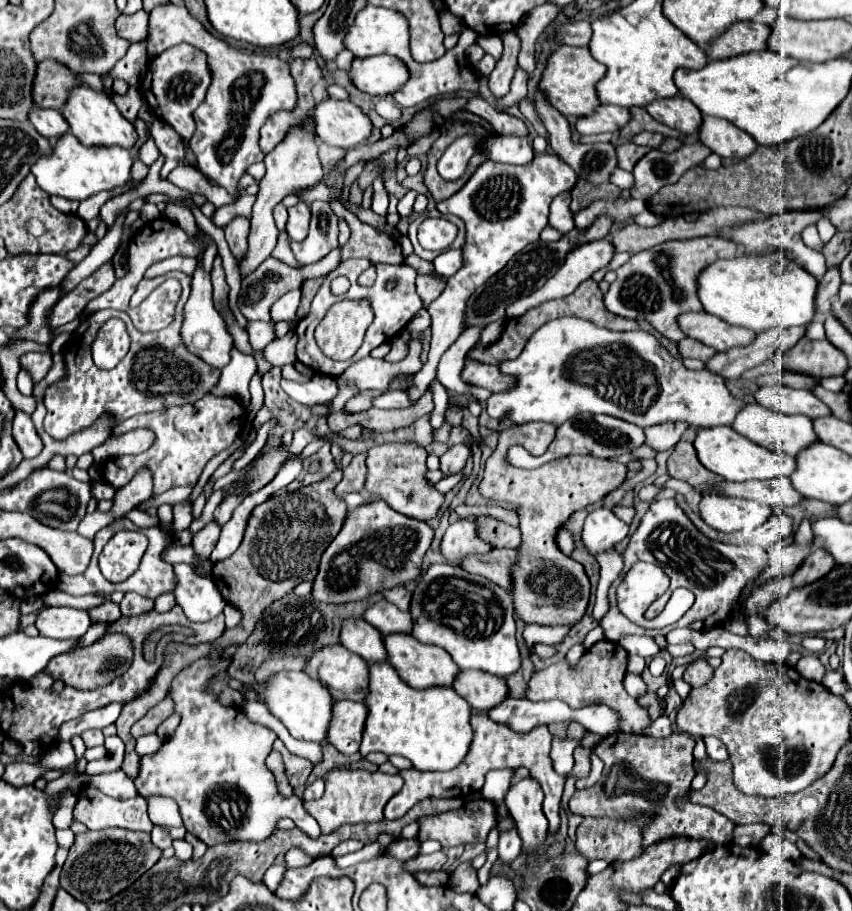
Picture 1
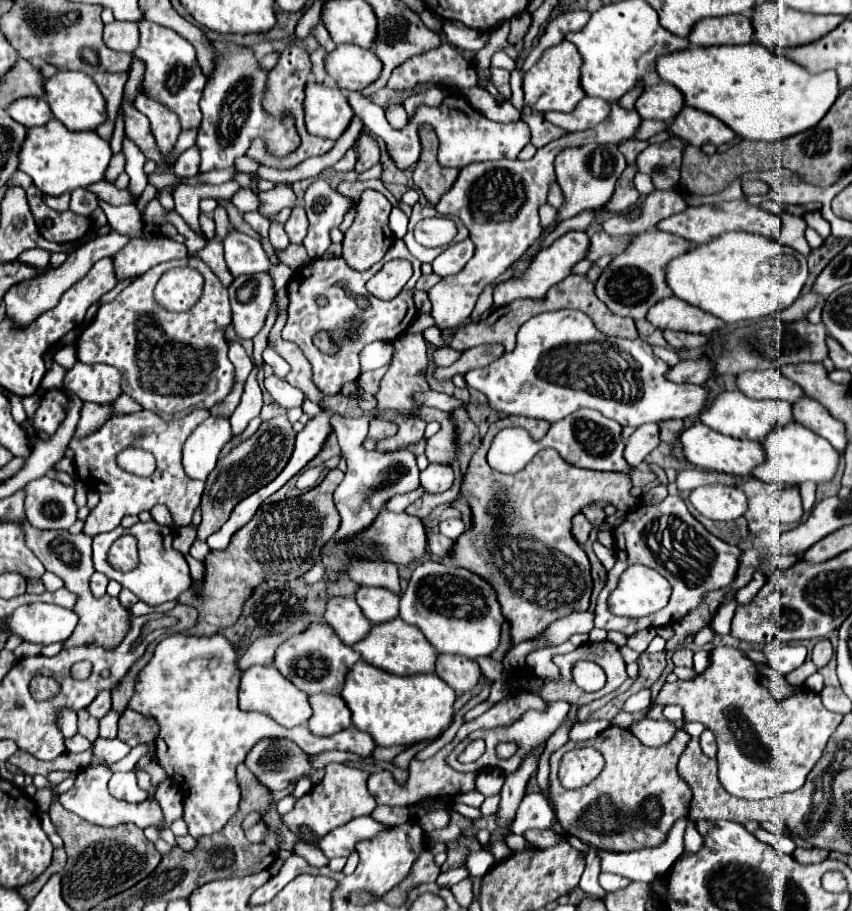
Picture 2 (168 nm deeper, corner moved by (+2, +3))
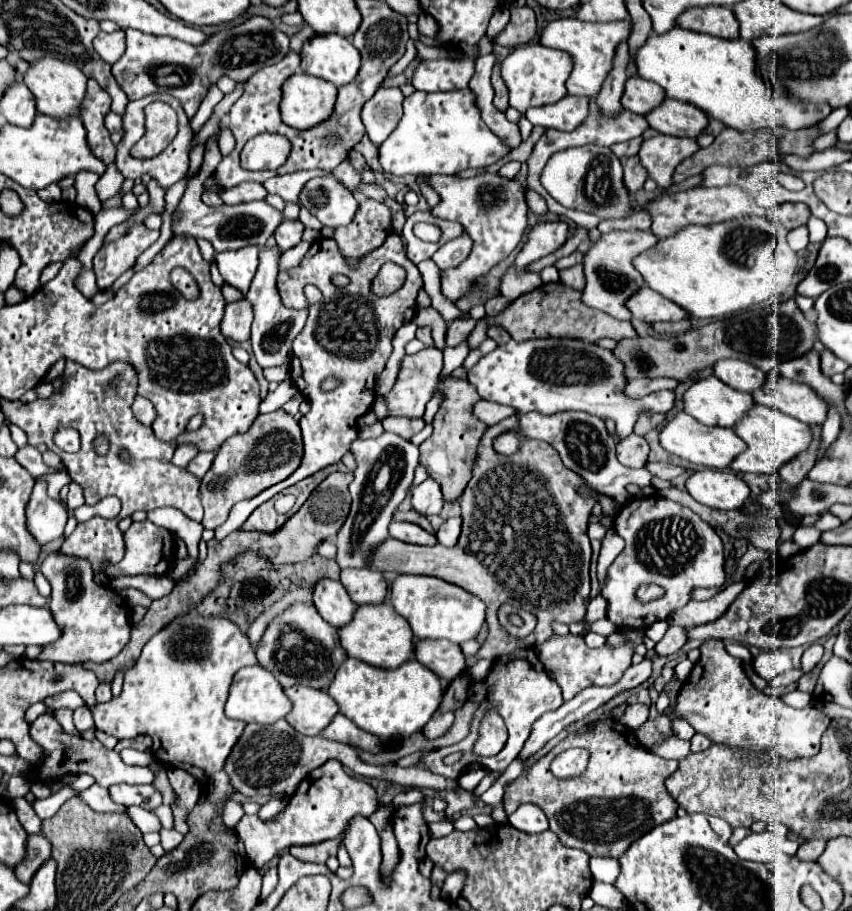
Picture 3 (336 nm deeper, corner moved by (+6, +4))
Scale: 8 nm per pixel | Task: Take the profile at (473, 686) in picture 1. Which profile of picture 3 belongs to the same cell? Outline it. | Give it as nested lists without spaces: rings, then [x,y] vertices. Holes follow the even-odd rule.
[[[414,641],[414,657],[436,673],[444,683],[450,683],[464,671],[464,653],[452,641]]]

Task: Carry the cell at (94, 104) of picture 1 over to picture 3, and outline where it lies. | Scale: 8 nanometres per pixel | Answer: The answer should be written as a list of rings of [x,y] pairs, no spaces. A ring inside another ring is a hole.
[[[46,57],[42,61],[30,63],[28,71],[24,73],[24,83],[36,99],[36,111],[38,113],[62,119],[62,117],[70,117],[70,115],[80,113],[80,103],[84,99],[88,79],[76,65],[72,65],[68,61],[60,61],[56,57]]]

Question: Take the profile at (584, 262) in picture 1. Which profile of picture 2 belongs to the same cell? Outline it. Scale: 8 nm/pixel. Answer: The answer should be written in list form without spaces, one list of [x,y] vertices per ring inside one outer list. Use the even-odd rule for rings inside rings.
[[[572,230],[572,232],[564,234],[564,236],[560,236],[550,248],[544,248],[544,250],[540,250],[536,254],[536,258],[530,264],[528,272],[520,280],[514,280],[514,282],[512,280],[506,280],[506,282],[502,282],[500,286],[494,288],[494,304],[500,308],[500,306],[506,306],[506,304],[510,304],[510,302],[514,302],[518,298],[544,298],[546,292],[554,284],[558,284],[564,278],[568,278],[572,274],[572,268],[580,260],[586,258],[586,250],[590,248],[590,242],[588,240],[590,240],[588,234],[586,232],[578,232],[578,230]]]

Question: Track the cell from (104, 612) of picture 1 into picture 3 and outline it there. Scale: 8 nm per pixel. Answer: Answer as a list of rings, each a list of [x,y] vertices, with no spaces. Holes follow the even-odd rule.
[[[56,551],[46,557],[40,571],[52,587],[48,609],[56,625],[62,629],[62,637],[50,645],[44,645],[36,659],[72,665],[84,661],[102,663],[116,657],[130,641],[132,621],[128,603],[116,591],[94,583],[92,565],[80,557],[62,557]]]

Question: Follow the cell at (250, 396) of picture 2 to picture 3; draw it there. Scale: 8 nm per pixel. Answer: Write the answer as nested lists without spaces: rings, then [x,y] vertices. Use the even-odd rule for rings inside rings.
[[[198,453],[198,455],[192,459],[192,463],[188,463],[186,471],[188,471],[188,473],[192,473],[194,477],[202,479],[202,477],[206,475],[206,471],[210,469],[212,459],[214,459],[214,453]]]

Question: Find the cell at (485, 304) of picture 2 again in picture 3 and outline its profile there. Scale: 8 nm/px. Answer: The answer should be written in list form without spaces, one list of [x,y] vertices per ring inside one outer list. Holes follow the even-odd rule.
[[[570,147],[566,151],[556,151],[540,177],[544,189],[564,207],[594,213],[600,219],[626,219],[634,213],[630,193],[622,179],[620,159],[608,147]]]

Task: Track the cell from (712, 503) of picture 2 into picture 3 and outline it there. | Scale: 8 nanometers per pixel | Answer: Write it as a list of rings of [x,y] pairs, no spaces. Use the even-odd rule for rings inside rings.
[[[702,469],[686,479],[686,491],[702,505],[714,509],[742,509],[750,497],[748,485],[730,471]]]

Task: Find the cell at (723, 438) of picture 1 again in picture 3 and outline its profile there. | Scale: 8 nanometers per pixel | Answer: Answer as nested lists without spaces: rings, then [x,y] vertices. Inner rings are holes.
[[[680,411],[676,417],[672,417],[670,421],[666,421],[660,427],[660,445],[676,457],[682,457],[694,465],[704,465],[710,469],[728,469],[730,461],[742,453],[746,449],[746,443],[732,431],[726,427],[708,427],[698,423],[694,417],[690,417],[688,413]]]

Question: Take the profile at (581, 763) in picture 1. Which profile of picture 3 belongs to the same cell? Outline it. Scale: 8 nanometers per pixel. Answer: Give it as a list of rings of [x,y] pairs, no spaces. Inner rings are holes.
[[[594,721],[580,731],[570,733],[550,753],[540,757],[518,779],[504,787],[504,809],[514,813],[522,803],[538,805],[550,823],[550,831],[574,849],[590,857],[620,857],[630,843],[654,829],[656,825],[676,817],[678,803],[668,795],[664,781],[678,769],[676,761],[662,759],[638,745],[632,729],[620,721]],[[582,747],[590,753],[588,767],[572,779],[558,779],[550,771],[552,759],[570,749]]]

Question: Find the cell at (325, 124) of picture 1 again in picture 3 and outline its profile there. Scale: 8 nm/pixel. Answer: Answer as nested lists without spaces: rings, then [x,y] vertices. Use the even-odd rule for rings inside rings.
[[[294,73],[282,85],[280,115],[294,129],[308,129],[328,119],[334,109],[338,89],[318,77]]]

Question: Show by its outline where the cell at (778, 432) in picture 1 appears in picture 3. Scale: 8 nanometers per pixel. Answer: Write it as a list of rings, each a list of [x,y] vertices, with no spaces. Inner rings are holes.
[[[718,377],[694,381],[682,395],[684,411],[702,425],[734,427],[734,423],[754,405],[750,393],[734,391]]]

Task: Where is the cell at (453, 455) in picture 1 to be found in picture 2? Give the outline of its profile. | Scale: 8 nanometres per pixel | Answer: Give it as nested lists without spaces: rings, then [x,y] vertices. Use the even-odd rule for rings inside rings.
[[[430,464],[426,470],[420,472],[420,484],[426,488],[426,492],[444,492],[454,482],[454,470],[452,466],[438,466]]]

